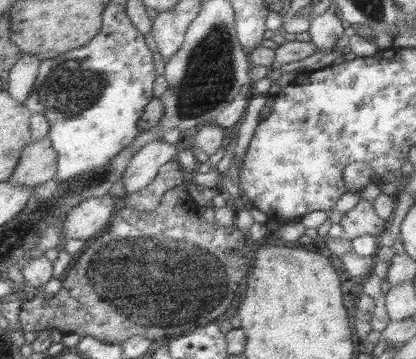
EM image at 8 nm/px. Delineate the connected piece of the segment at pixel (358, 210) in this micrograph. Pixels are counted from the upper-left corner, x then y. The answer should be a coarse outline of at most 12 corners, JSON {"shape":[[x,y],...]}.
{"shape":[[364,199],[340,225],[350,241],[378,237],[387,229],[373,203]]}

